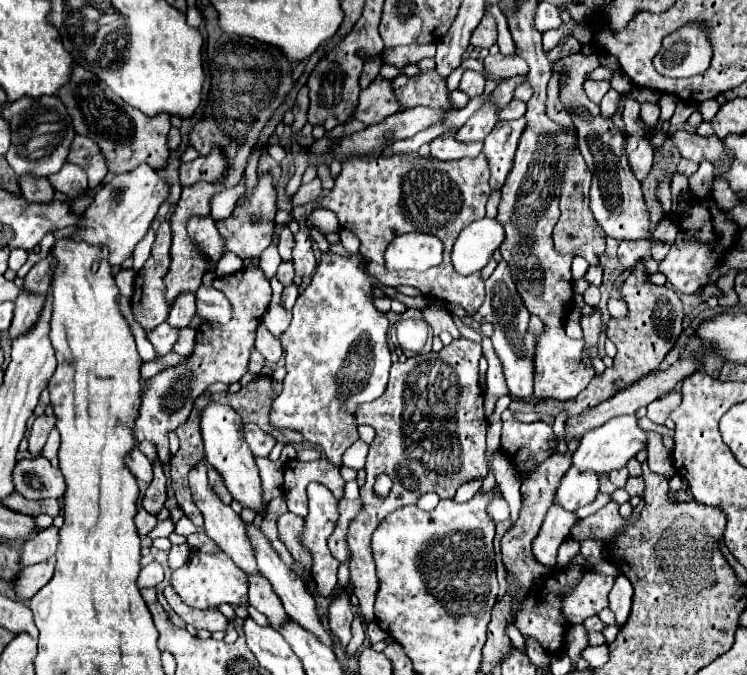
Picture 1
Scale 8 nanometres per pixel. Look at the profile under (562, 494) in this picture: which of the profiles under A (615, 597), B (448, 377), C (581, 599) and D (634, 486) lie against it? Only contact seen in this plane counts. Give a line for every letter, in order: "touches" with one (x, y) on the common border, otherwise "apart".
A: apart
B: apart
C: apart
D: apart

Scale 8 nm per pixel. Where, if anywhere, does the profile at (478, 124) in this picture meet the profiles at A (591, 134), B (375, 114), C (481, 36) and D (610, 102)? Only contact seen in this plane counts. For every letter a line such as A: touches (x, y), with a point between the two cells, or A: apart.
A: apart
B: apart
C: apart
D: apart

